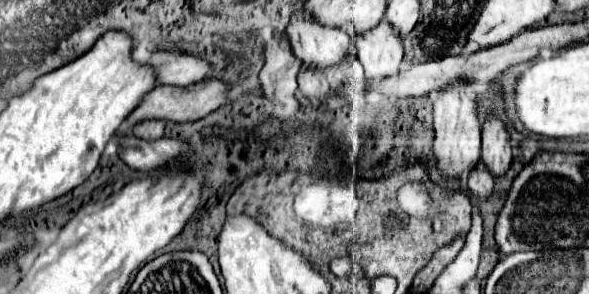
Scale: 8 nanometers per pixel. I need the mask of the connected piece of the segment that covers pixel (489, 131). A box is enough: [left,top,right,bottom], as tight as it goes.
[482,113,512,175]

